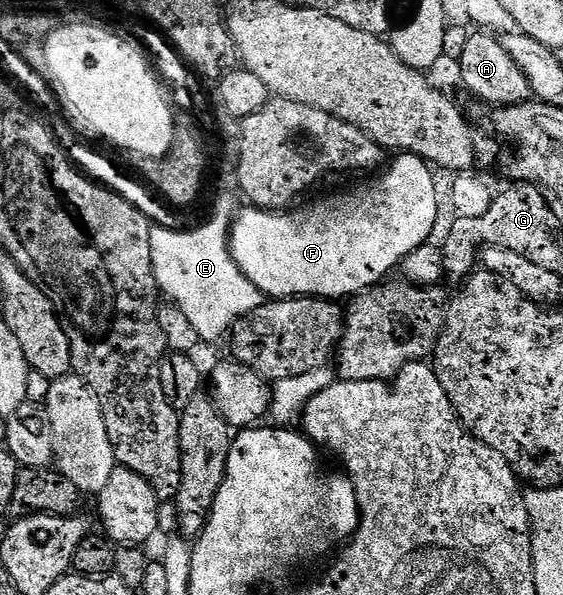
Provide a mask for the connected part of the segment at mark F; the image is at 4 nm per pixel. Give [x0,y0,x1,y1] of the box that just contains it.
[229,154,437,300]

